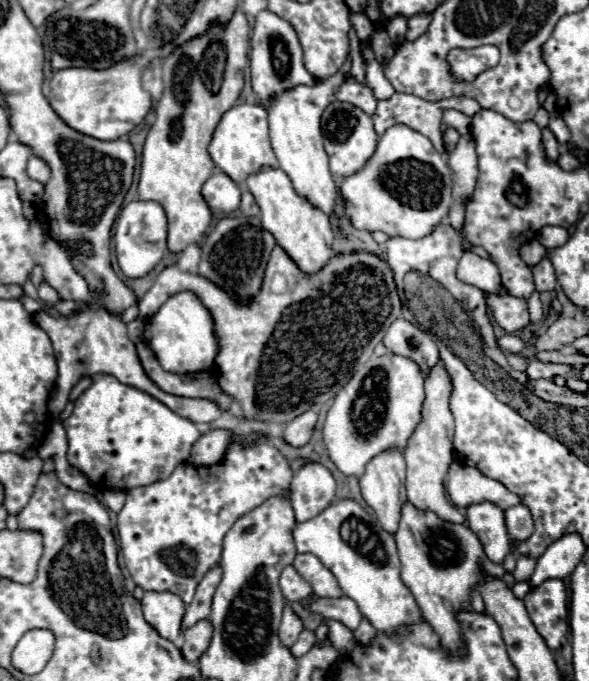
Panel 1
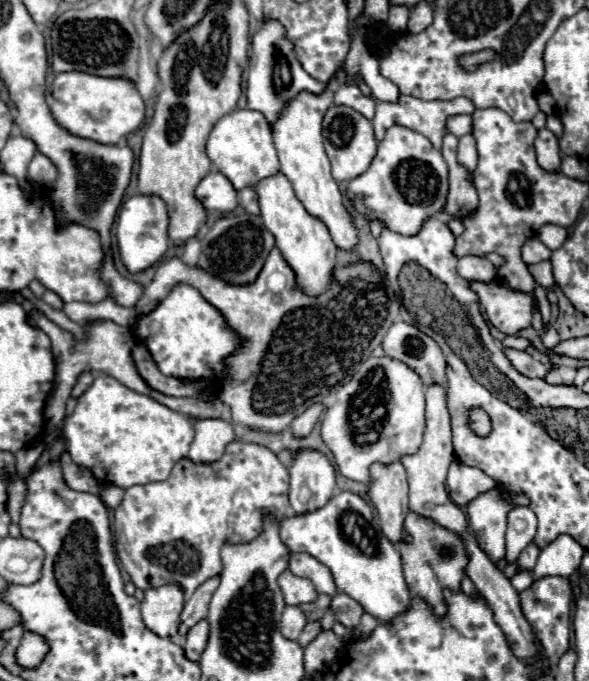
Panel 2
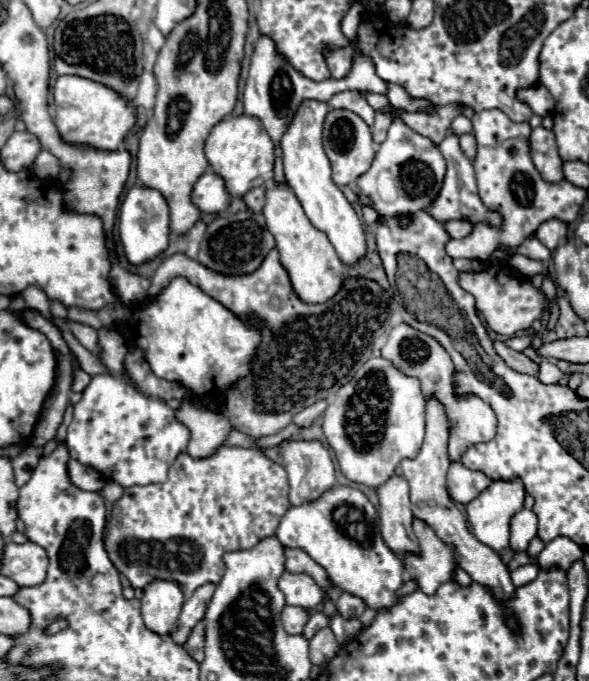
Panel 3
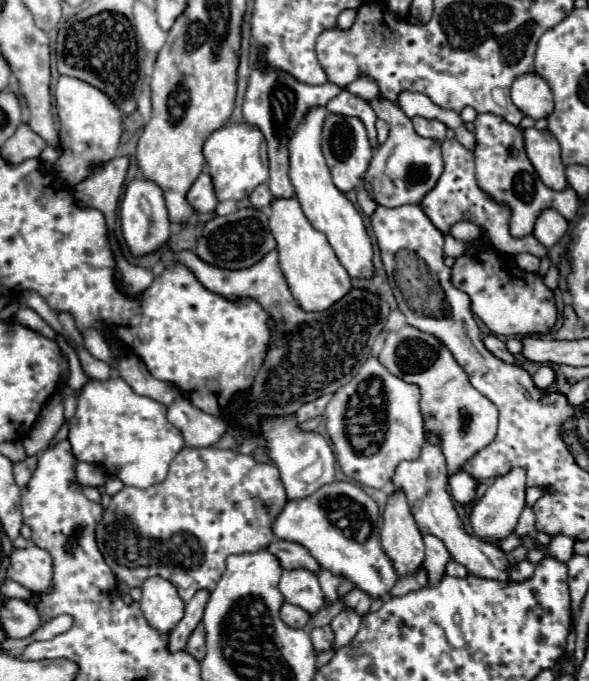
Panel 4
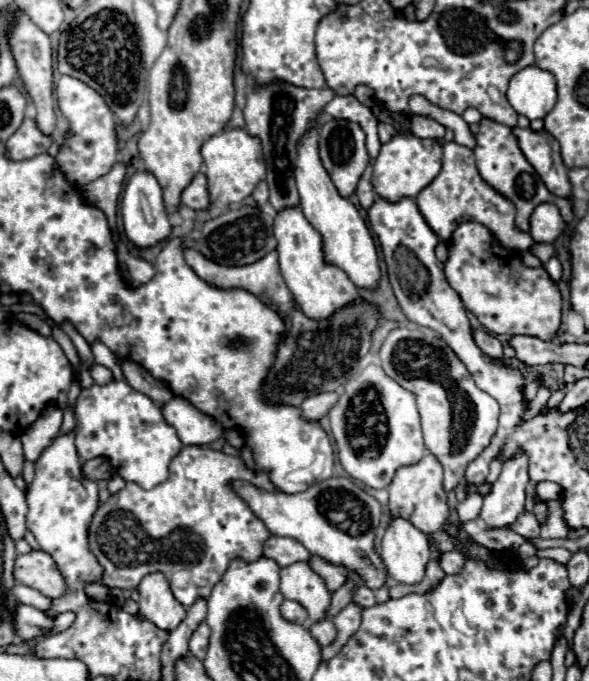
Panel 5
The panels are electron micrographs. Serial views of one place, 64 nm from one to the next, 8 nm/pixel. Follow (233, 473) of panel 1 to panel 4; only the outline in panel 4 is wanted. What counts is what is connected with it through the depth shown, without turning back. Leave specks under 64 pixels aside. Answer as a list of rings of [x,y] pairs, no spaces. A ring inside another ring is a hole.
[[[182,448],[172,460],[170,472],[162,484],[154,484],[144,490],[124,486],[122,492],[112,496],[110,506],[98,524],[96,538],[100,552],[108,560],[108,566],[116,572],[118,582],[124,582],[128,588],[136,588],[142,586],[146,578],[162,576],[180,586],[180,596],[188,602],[194,592],[202,588],[216,588],[230,554],[256,552],[276,540],[272,524],[286,506],[286,500],[280,472],[274,464],[258,462],[252,454],[236,450]]]

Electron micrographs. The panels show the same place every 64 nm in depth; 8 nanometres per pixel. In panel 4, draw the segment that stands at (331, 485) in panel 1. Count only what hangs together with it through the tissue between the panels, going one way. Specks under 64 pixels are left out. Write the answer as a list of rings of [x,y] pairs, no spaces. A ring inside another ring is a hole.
[[[288,416],[288,420],[272,420],[272,424],[264,420],[264,438],[270,448],[270,458],[280,470],[288,500],[308,498],[324,484],[334,482],[334,452],[330,444],[320,434],[298,430],[294,416]]]

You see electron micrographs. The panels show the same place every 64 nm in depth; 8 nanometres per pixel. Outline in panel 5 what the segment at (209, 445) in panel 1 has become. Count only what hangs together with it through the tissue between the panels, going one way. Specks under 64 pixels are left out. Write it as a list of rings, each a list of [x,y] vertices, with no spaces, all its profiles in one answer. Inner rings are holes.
[[[174,396],[168,404],[164,404],[162,414],[166,422],[176,428],[184,446],[212,444],[224,432],[224,426],[218,420],[208,414],[202,414],[182,396]]]

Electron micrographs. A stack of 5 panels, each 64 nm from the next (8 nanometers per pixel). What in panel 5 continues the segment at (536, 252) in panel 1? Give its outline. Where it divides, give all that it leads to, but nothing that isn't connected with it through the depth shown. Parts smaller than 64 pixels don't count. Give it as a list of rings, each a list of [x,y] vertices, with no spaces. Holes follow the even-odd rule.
[[[446,142],[444,144],[444,164],[436,180],[416,196],[416,204],[422,212],[422,216],[428,220],[430,228],[440,236],[440,240],[448,240],[454,232],[454,228],[466,220],[480,222],[484,224],[490,234],[510,250],[526,252],[534,246],[534,240],[526,232],[516,232],[514,226],[514,204],[498,194],[494,188],[490,188],[478,174],[476,164],[474,164],[474,152],[470,148],[464,148],[456,142]]]

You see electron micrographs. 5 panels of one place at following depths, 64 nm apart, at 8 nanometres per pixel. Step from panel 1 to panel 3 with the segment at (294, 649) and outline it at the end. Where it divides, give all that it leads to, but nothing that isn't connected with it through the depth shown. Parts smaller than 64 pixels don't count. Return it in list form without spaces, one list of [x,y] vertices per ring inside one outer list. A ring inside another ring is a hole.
[[[314,614],[314,616],[310,616],[310,620],[306,622],[302,634],[304,634],[304,638],[310,640],[318,630],[322,630],[322,628],[326,628],[326,626],[328,626],[328,618],[326,618],[324,614]]]

